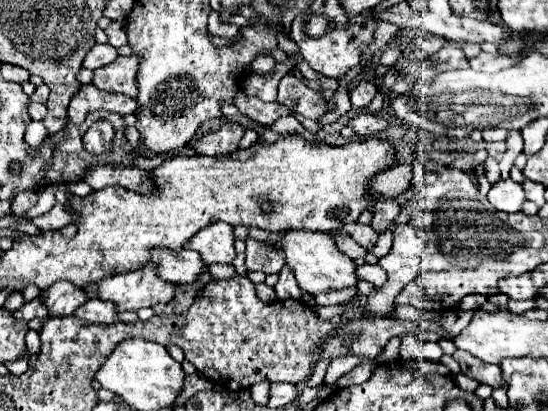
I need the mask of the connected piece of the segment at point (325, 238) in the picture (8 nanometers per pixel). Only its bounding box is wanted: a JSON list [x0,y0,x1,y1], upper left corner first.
[274,230,360,294]

